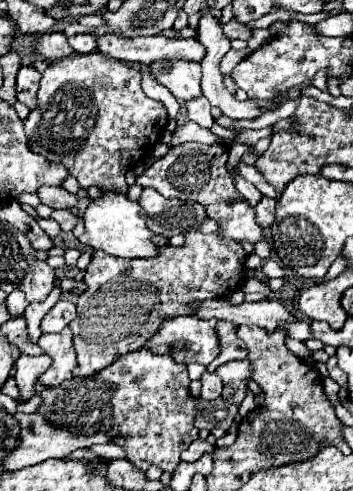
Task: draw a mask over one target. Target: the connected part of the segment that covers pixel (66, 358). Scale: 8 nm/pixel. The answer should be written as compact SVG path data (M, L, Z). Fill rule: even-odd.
M65 326L57 334L41 334L37 342L45 354L53 358L53 364L49 370L39 378L41 384L47 386L59 386L65 380L73 378L73 368L77 366L77 354L73 348L73 332L69 326Z

